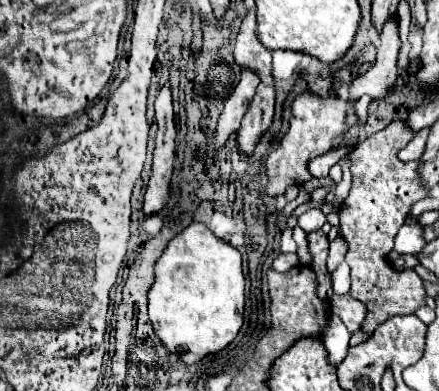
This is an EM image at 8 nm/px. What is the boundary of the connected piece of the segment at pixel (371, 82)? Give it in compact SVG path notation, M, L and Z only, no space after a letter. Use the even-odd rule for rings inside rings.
M397 19L387 23L381 31L377 61L367 71L355 77L349 85L349 99L357 101L361 95L371 95L372 100L383 97L397 81L397 53L401 41L397 33Z

